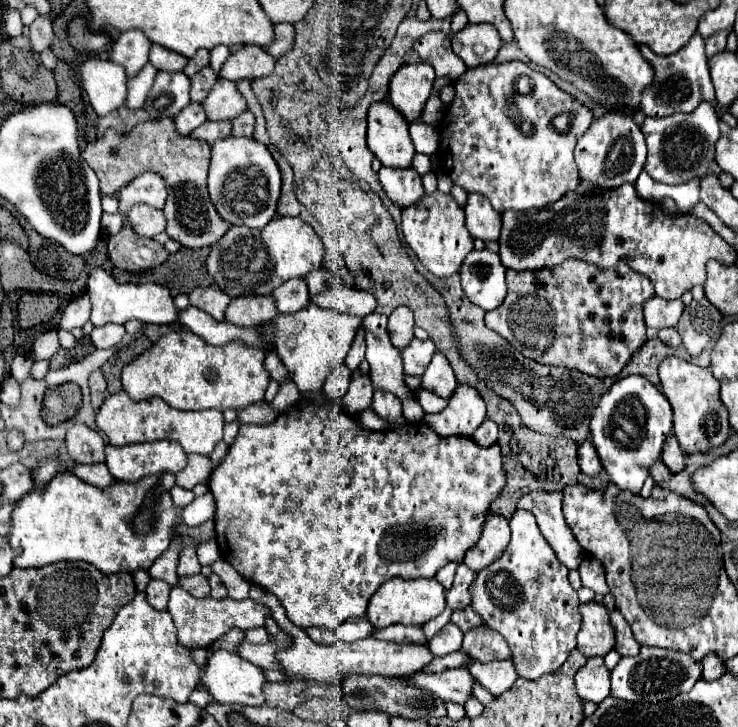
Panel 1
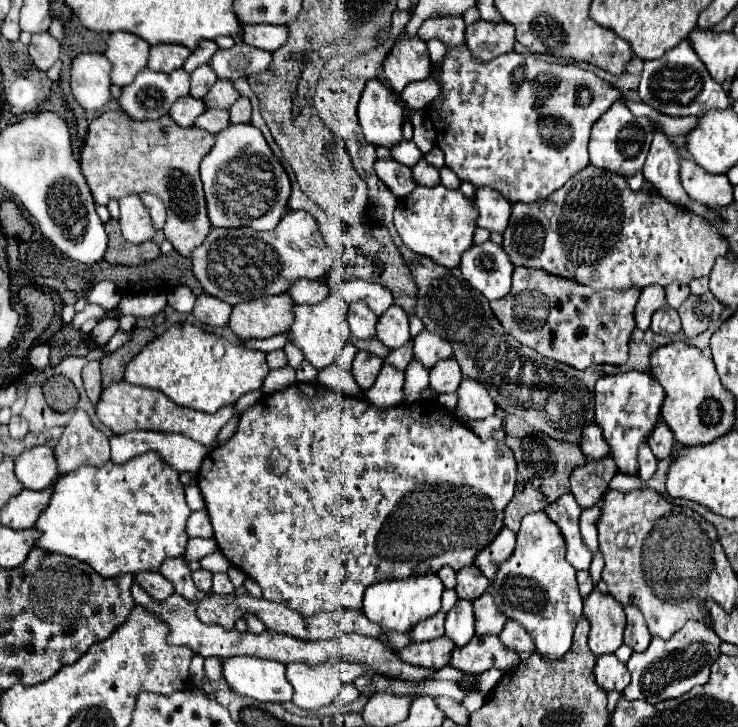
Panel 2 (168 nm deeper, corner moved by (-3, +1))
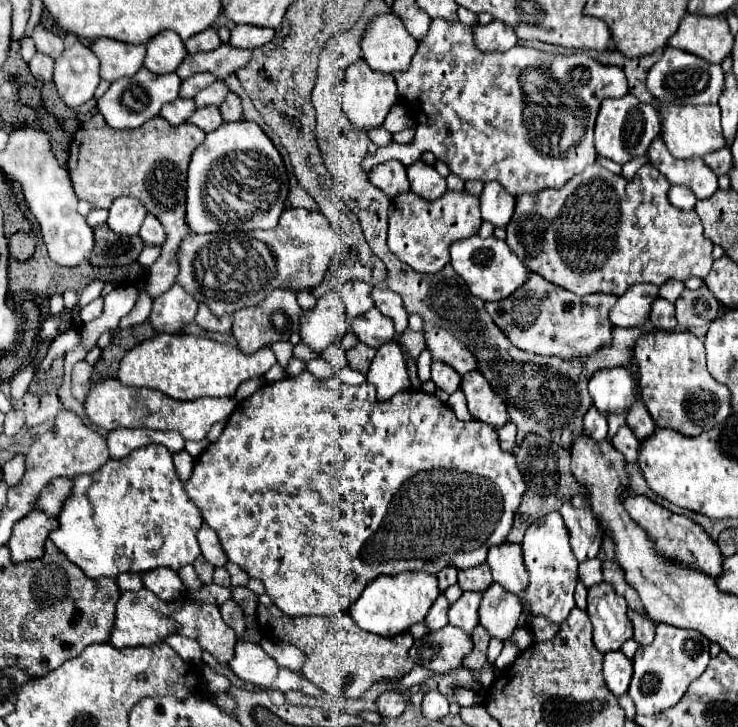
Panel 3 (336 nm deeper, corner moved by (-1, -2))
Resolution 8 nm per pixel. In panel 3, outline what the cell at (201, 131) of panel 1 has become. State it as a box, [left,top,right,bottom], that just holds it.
[189,106,223,132]

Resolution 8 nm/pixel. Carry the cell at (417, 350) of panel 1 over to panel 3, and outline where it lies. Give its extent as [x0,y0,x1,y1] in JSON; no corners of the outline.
[425,328,479,376]

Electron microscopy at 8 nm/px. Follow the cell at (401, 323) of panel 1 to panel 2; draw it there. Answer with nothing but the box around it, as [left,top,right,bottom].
[377,305,411,349]

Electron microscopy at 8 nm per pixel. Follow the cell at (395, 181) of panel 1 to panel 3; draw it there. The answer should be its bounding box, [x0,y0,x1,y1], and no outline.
[369,160,409,198]

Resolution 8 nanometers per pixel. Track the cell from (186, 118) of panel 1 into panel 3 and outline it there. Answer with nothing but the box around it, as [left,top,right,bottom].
[161,98,195,126]

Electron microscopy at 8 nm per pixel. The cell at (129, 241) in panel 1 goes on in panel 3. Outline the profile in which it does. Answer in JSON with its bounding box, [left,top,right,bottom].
[89,224,143,266]

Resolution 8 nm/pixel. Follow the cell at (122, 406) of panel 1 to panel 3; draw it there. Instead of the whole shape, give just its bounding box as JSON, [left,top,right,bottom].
[85,378,235,440]

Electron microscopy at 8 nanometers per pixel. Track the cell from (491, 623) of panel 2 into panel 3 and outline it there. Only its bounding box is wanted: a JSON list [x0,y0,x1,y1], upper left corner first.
[479,584,521,640]

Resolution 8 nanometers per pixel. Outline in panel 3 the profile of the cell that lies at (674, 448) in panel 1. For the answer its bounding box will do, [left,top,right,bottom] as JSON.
[627,400,655,440]

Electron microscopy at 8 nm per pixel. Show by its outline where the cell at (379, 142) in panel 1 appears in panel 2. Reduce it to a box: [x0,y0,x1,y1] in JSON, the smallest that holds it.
[357,79,403,149]

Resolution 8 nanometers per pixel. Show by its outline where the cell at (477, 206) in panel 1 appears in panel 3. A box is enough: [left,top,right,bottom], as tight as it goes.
[479,182,515,226]

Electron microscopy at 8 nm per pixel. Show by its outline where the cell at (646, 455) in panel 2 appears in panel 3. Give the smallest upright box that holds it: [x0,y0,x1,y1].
[613,426,639,464]

